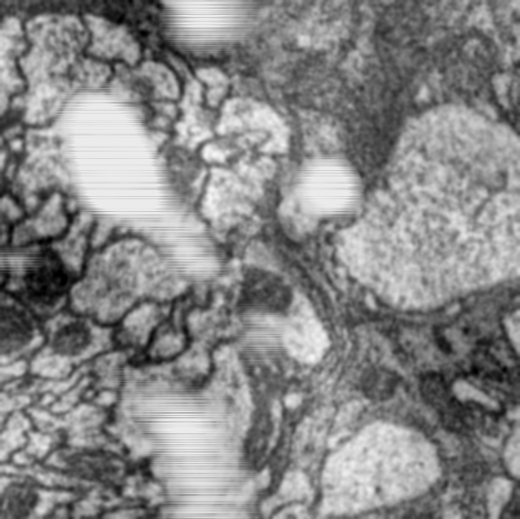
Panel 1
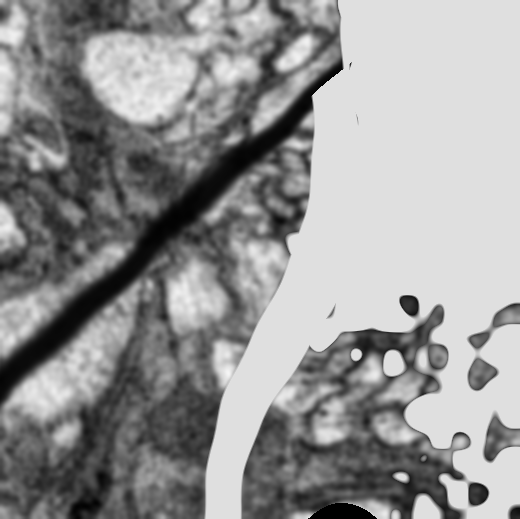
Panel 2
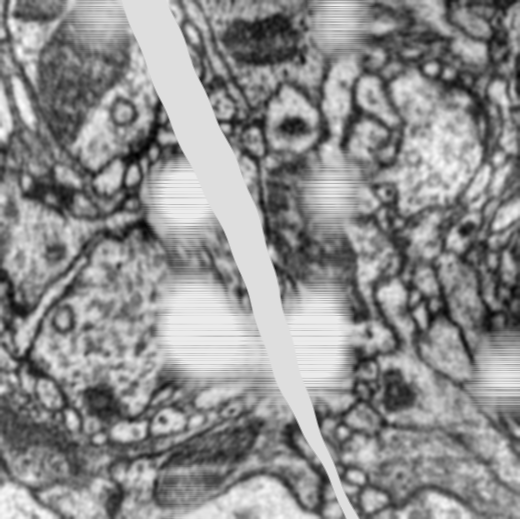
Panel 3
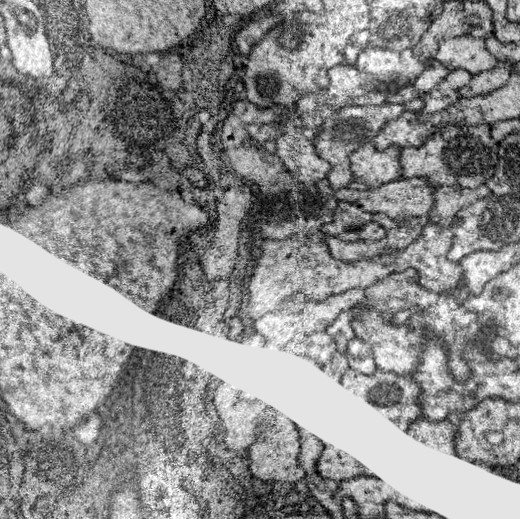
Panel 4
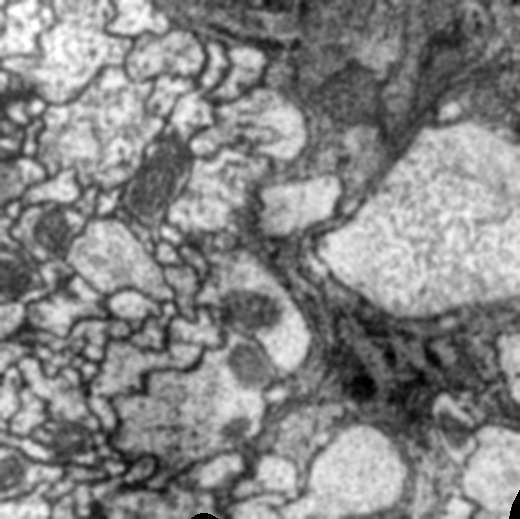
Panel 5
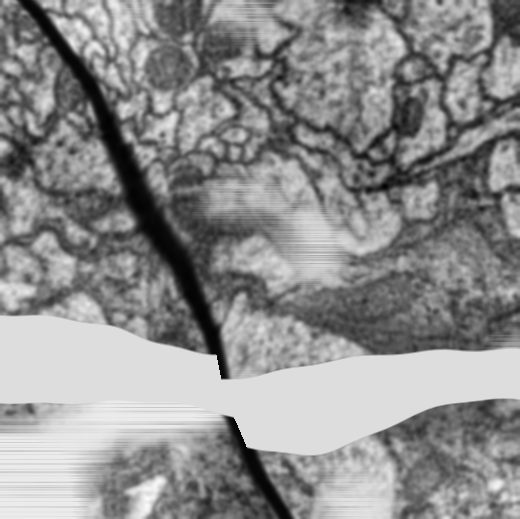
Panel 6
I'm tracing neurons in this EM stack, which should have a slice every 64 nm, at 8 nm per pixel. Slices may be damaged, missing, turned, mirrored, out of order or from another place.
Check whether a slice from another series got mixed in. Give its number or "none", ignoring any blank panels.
3

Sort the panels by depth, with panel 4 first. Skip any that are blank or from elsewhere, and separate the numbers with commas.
4, 6, 1, 5, 2

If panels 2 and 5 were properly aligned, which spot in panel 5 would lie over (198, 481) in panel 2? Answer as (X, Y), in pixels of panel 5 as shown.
(343, 30)

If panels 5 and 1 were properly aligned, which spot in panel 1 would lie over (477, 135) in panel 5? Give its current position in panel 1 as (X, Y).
(459, 110)

